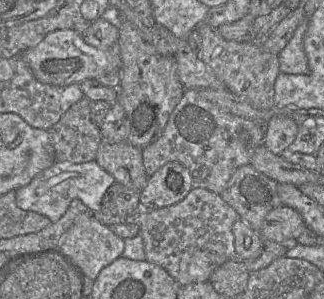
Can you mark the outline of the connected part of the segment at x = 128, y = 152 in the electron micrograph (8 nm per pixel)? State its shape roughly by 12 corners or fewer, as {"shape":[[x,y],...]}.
{"shape":[[102,139],[95,161],[141,192],[149,176],[142,149]]}

